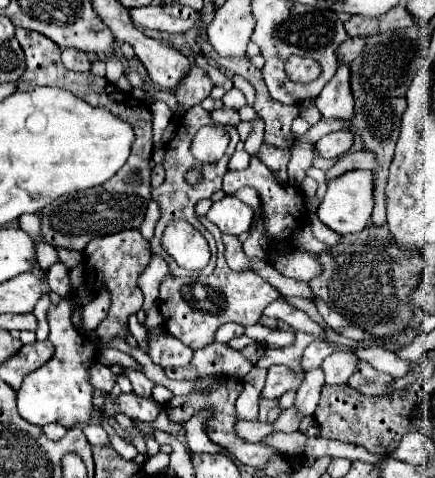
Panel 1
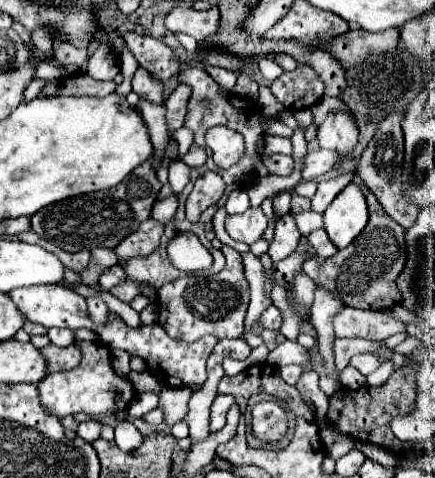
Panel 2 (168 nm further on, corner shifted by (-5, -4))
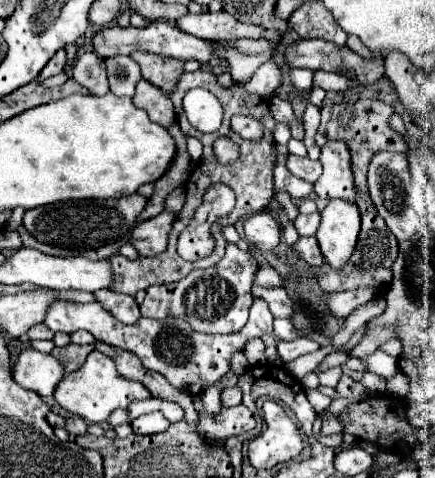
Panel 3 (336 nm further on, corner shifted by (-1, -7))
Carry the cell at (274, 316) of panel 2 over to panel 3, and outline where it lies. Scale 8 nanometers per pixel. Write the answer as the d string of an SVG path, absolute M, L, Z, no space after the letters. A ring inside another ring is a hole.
M254 298L248 324L242 328L242 332L222 336L222 334L194 332L190 324L186 324L186 320L140 318L136 324L128 326L128 324L122 324L118 318L114 318L108 310L104 310L100 302L74 304L74 302L60 300L50 306L50 312L46 314L44 324L54 332L64 332L64 334L86 330L98 342L106 342L106 344L134 352L142 360L144 368L160 372L174 388L184 390L188 394L202 394L208 386L216 384L224 374L230 372L230 360L234 352L244 352L244 346L248 344L248 340L272 332L272 314L266 306L266 300Z

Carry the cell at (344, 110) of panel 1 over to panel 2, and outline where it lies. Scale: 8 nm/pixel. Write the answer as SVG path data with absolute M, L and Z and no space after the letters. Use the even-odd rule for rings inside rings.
M344 109L328 113L326 121L318 127L318 141L322 149L334 149L340 153L340 157L348 155L358 141L354 117Z

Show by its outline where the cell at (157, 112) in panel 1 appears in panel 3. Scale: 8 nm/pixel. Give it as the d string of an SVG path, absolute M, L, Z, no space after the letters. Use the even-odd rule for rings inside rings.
M187 136L187 149L191 160L199 162L203 152L201 142L193 136Z

